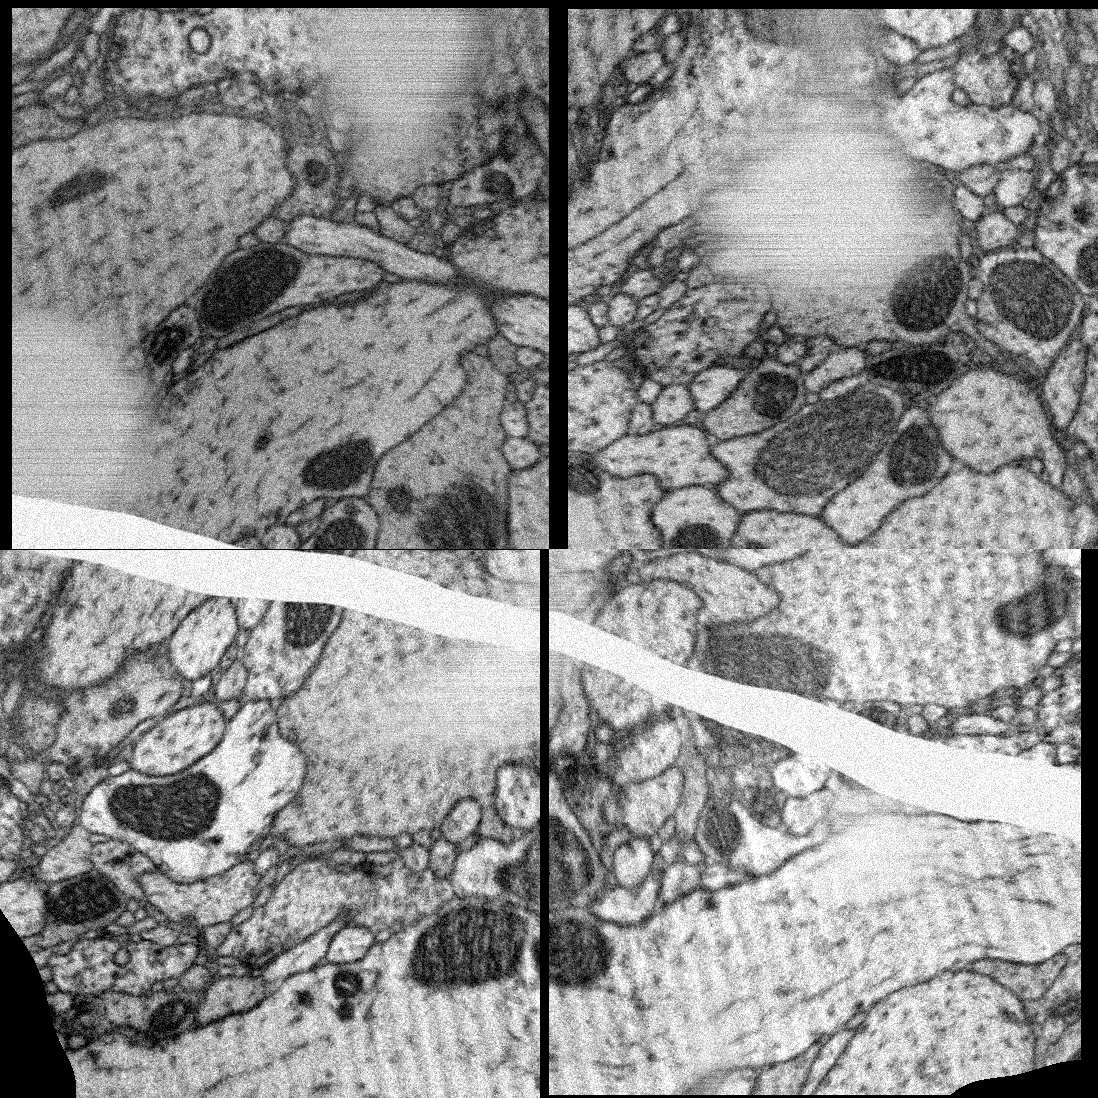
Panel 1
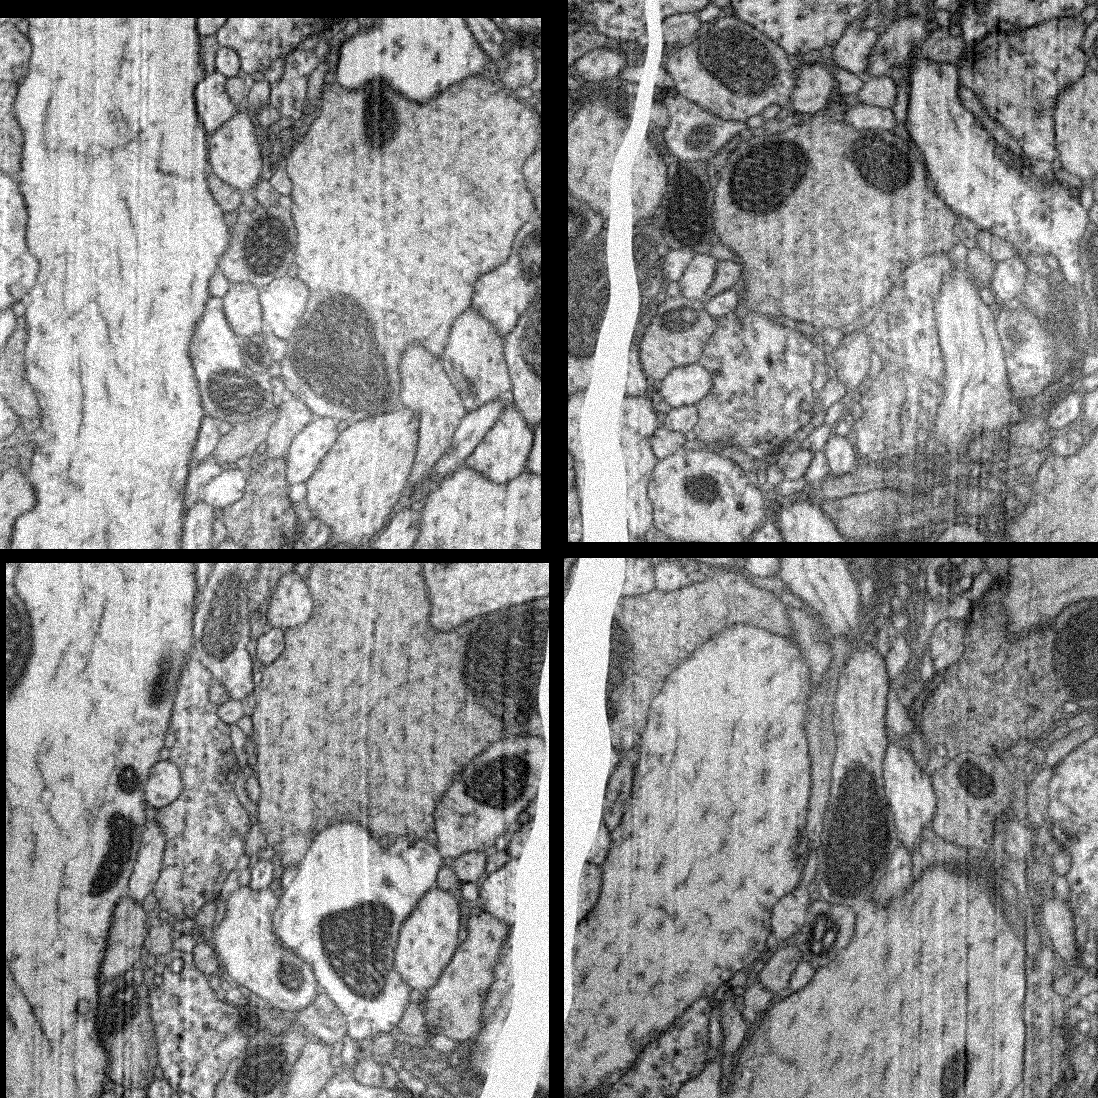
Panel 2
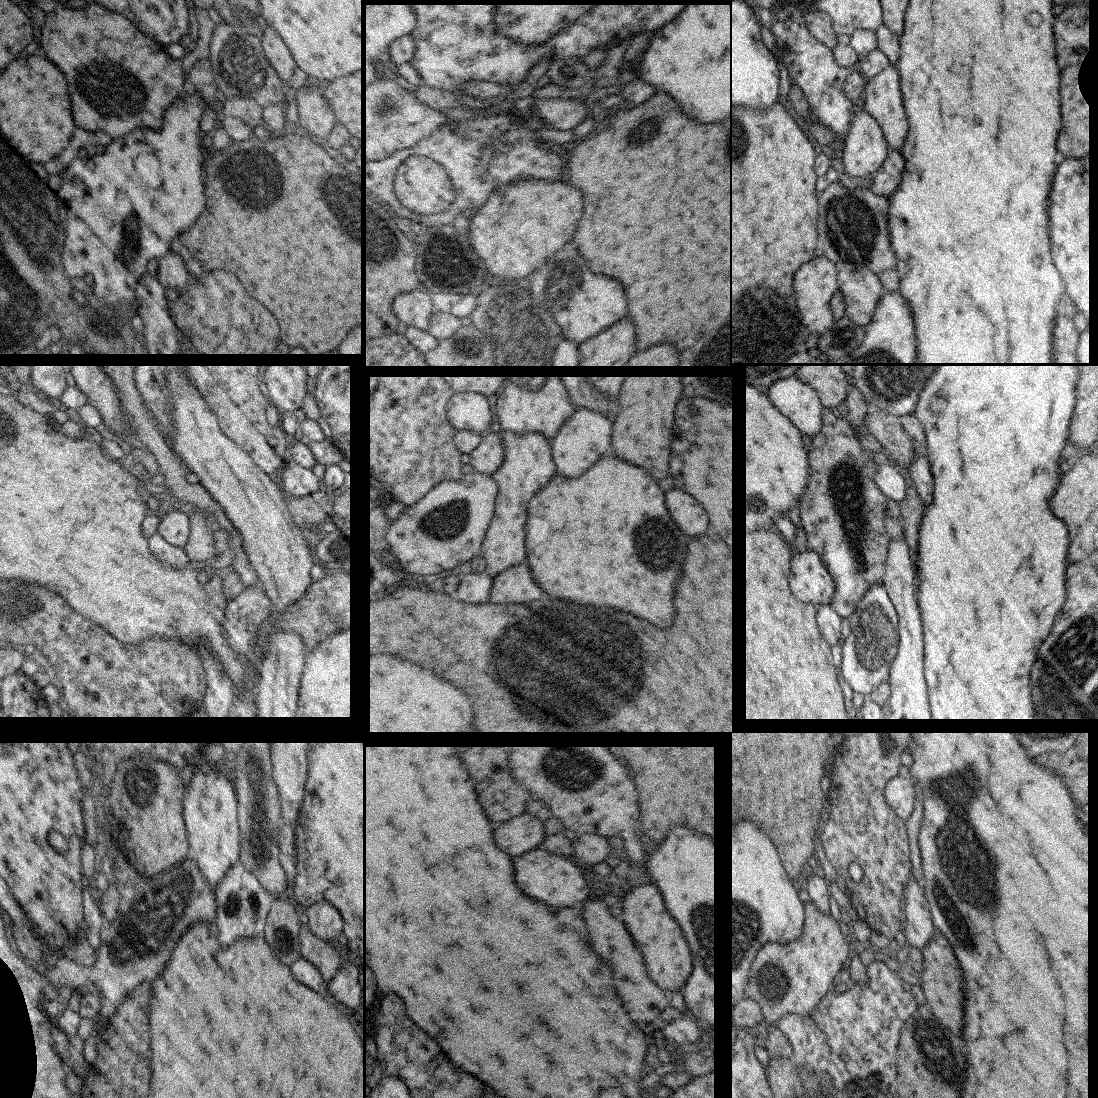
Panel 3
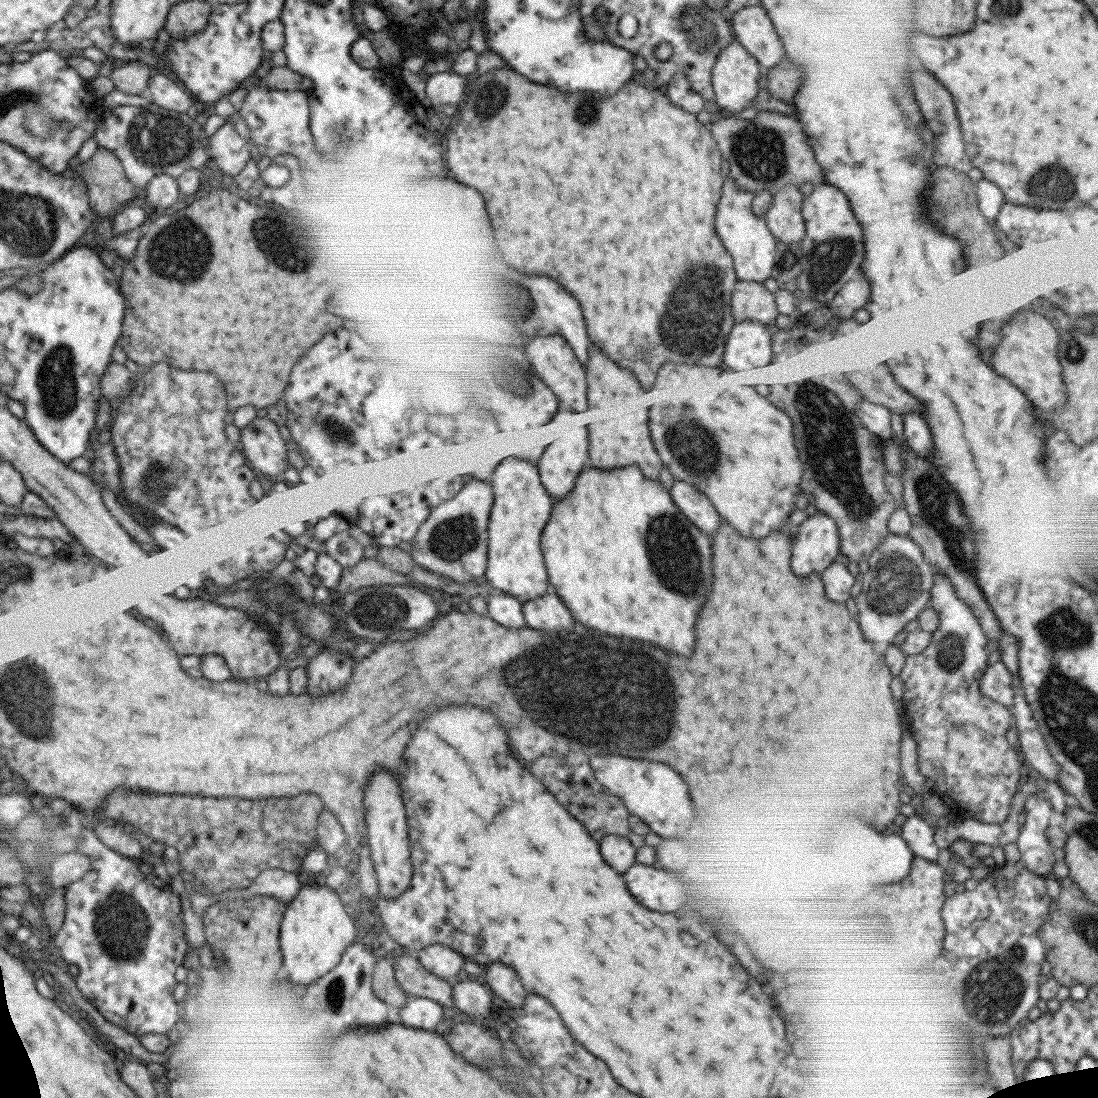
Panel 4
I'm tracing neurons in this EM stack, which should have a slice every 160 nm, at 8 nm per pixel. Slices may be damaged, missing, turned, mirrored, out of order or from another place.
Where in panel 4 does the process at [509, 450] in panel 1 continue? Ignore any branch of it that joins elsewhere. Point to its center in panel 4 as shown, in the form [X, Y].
[549, 613]

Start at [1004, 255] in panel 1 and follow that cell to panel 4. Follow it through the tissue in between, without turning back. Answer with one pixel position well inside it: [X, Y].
[279, 121]

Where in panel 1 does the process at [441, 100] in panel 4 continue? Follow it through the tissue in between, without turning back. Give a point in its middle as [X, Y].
[1060, 392]

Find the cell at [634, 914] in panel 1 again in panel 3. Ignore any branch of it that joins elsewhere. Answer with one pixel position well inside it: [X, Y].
[861, 825]

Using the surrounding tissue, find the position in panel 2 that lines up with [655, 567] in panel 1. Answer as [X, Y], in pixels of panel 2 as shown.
[445, 434]

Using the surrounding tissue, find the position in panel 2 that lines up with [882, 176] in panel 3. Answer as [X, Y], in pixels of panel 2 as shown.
[208, 193]

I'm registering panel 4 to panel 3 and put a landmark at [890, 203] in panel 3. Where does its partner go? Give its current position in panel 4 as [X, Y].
[771, 113]

